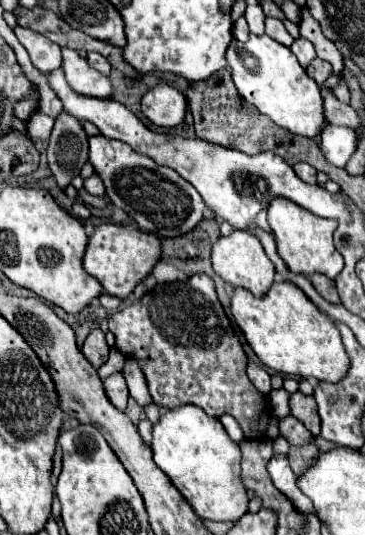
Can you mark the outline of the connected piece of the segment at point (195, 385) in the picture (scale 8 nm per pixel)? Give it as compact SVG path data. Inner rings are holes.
M192 275L184 283L156 285L152 291L146 291L140 301L112 313L108 317L108 325L116 337L118 351L134 355L140 361L148 391L156 405L172 409L176 405L192 403L202 407L210 417L220 417L224 413L232 415L248 439L260 439L266 435L266 397L246 377L246 353L216 297L214 281L208 275Z

